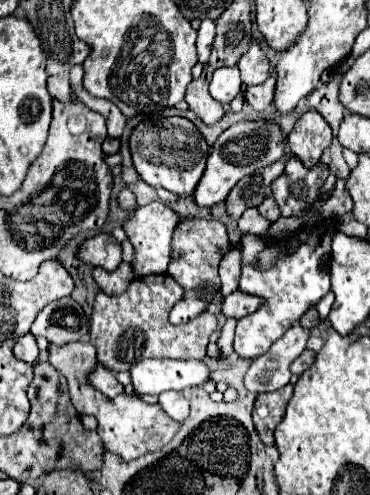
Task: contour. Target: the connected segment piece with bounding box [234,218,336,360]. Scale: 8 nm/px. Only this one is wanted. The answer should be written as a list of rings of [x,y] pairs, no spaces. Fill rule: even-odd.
[[[322,220],[312,232],[306,236],[302,244],[298,244],[292,252],[280,252],[276,266],[268,270],[260,270],[258,256],[266,248],[264,240],[254,234],[242,236],[242,276],[239,290],[252,296],[260,296],[264,302],[254,314],[244,316],[236,324],[234,336],[234,352],[240,358],[258,358],[268,352],[268,348],[294,324],[298,322],[310,308],[314,308],[328,292],[330,292],[330,256],[332,256],[332,236],[336,232],[336,220]]]

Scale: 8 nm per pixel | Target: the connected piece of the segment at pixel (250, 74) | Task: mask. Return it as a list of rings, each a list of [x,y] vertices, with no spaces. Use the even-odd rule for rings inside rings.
[[[258,44],[250,46],[250,50],[238,62],[238,68],[242,72],[242,82],[246,86],[262,84],[270,76],[270,62]]]

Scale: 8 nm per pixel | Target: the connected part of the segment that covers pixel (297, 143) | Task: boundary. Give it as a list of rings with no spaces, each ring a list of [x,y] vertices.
[[[318,110],[304,112],[288,136],[290,152],[298,156],[308,168],[320,162],[320,156],[330,146],[330,140],[332,130]]]

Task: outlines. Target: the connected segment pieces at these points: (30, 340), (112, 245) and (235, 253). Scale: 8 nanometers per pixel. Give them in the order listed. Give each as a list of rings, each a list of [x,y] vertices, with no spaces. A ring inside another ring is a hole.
[[[24,334],[20,336],[16,342],[14,342],[14,356],[18,360],[24,360],[28,364],[34,364],[38,360],[38,346],[36,346],[36,340],[32,334]]]
[[[100,232],[88,240],[84,240],[76,252],[78,260],[92,264],[92,266],[100,266],[104,270],[116,270],[120,260],[122,260],[122,248],[120,242],[116,242],[110,234]]]
[[[232,246],[220,262],[220,280],[224,296],[238,290],[238,276],[240,276],[240,250]]]

